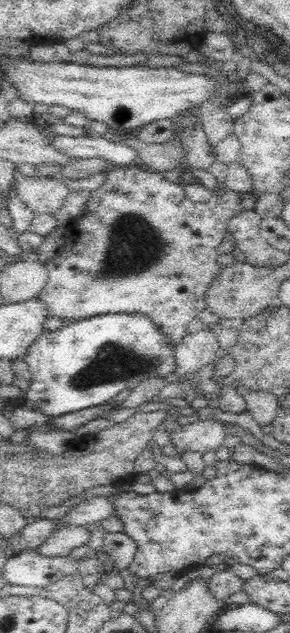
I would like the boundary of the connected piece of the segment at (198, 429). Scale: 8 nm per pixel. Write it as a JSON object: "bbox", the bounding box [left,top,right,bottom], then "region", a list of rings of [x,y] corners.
{"bbox":[170,419,226,454],"region":[[[213,419],[182,425],[170,434],[172,445],[180,451],[196,451],[201,454],[224,446],[226,437],[226,423]]]}

